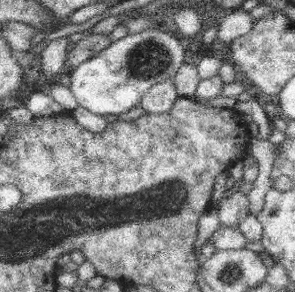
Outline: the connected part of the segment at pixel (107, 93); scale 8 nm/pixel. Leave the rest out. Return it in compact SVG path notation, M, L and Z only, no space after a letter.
M148 29L134 35L126 35L112 41L110 46L99 51L92 59L79 63L70 71L70 91L80 107L98 115L120 115L140 105L142 95L150 86L173 78L186 62L185 49L188 41L168 35L160 29Z

